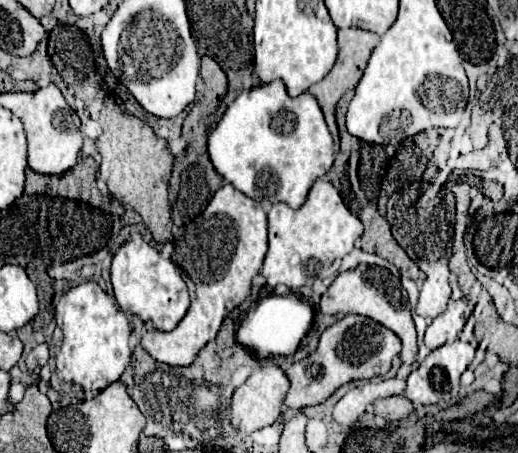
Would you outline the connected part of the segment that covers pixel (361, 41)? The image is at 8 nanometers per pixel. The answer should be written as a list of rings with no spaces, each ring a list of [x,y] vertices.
[[[347,28],[347,30],[339,30],[339,56],[337,56],[337,62],[333,66],[333,70],[317,84],[313,84],[309,88],[309,92],[315,96],[315,100],[319,100],[319,106],[323,108],[323,116],[327,120],[327,126],[329,126],[329,132],[335,140],[335,152],[337,152],[337,146],[339,146],[339,134],[337,134],[337,124],[335,124],[335,104],[339,102],[339,98],[347,92],[347,90],[353,90],[367,66],[367,60],[373,52],[373,48],[377,46],[379,42],[379,36],[373,34],[373,32],[367,32],[367,30],[359,30],[359,28]]]

